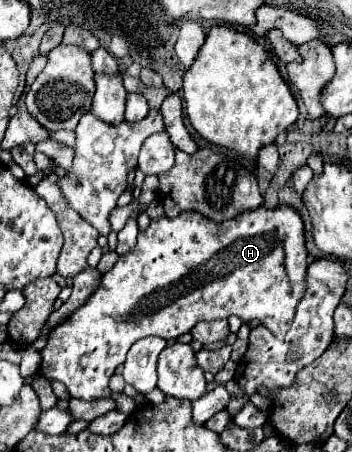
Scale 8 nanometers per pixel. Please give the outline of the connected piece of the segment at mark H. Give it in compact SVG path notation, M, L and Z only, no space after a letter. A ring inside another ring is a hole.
M259 206L257 210L245 210L237 214L237 218L225 222L213 222L197 212L181 212L175 218L161 216L151 220L151 224L139 232L135 248L119 256L117 264L101 276L101 284L89 300L51 330L49 342L41 350L41 374L47 380L63 382L71 398L95 400L109 396L119 402L121 412L131 414L135 410L135 400L111 392L109 378L115 368L125 362L125 354L137 340L145 336L159 336L163 340L177 338L201 320L211 322L229 316L239 316L243 322L259 320L277 338L283 338L291 328L295 308L305 294L307 256L305 226L293 206ZM287 258L297 260L297 294L293 294L293 284L287 274Z

